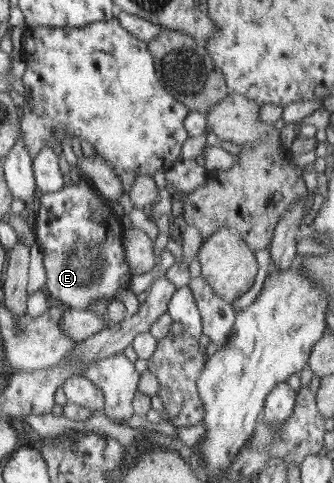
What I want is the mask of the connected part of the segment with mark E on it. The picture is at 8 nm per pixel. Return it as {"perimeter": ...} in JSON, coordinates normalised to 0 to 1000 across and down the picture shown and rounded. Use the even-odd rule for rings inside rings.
{"perimeter":[[[240,364],[240,375],[234,381],[207,381],[204,385],[192,383],[186,391],[177,391],[171,398],[162,400],[135,400],[123,408],[123,422],[114,433],[114,441],[105,443],[105,501],[117,507],[123,522],[132,530],[132,553],[138,555],[141,565],[141,586],[129,600],[141,598],[144,607],[156,611],[156,615],[177,619],[186,627],[201,629],[204,638],[228,638],[228,640],[257,640],[269,638],[269,629],[278,627],[296,615],[329,615],[344,619],[344,611],[353,609],[353,598],[368,594],[389,594],[383,590],[383,578],[389,578],[389,549],[380,547],[377,534],[377,516],[359,511],[359,495],[323,495],[329,487],[323,487],[323,470],[329,470],[329,458],[335,458],[335,437],[329,437],[329,429],[317,429],[311,424],[311,416],[275,395],[275,387],[249,373],[249,364]]]}

